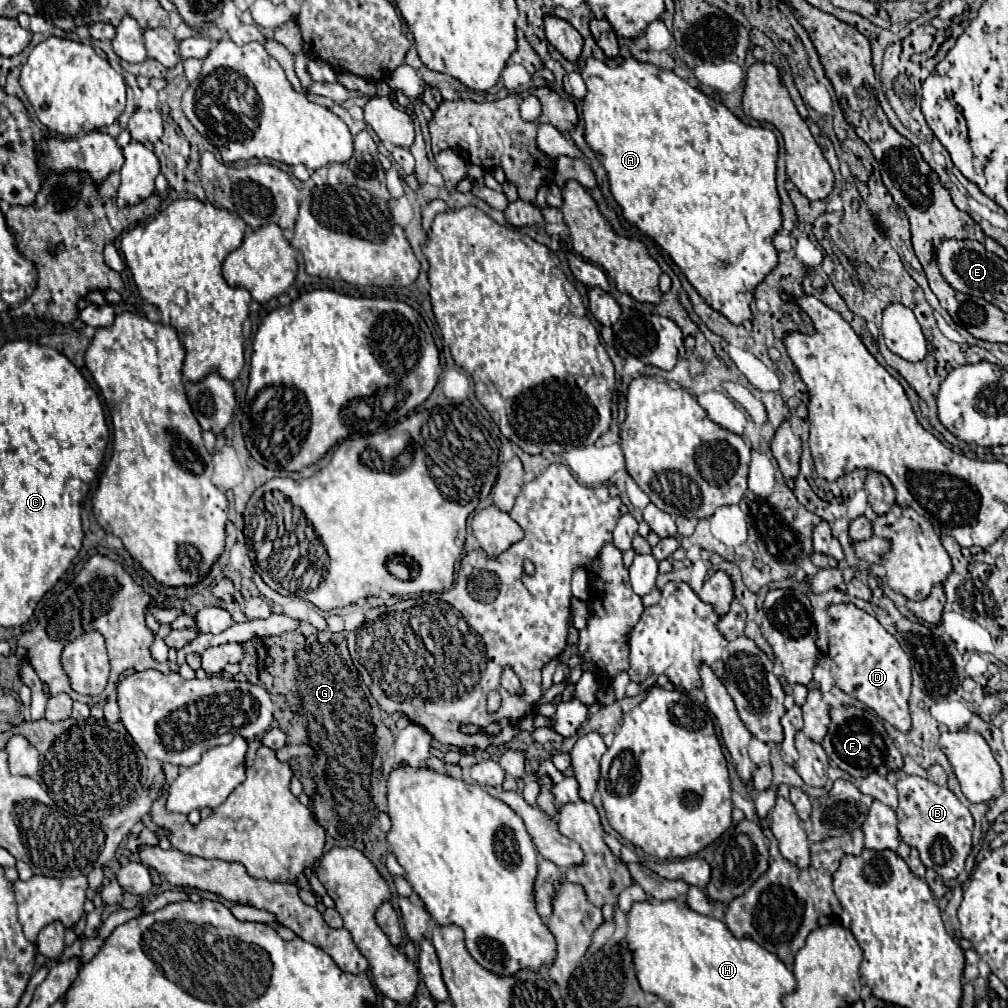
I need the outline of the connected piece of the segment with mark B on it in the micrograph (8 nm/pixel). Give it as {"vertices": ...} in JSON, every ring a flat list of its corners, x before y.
{"vertices":[[906,776,898,780,896,790,900,798,896,814,902,840,920,852,926,868,936,870,944,880,958,878,958,874,964,870,972,844,974,820,970,810,946,786,936,786,920,776]]}

